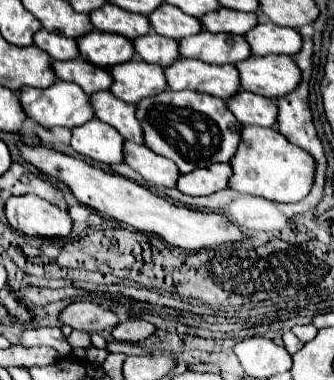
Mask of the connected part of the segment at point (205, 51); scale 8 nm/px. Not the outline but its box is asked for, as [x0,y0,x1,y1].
[180,30,252,64]

